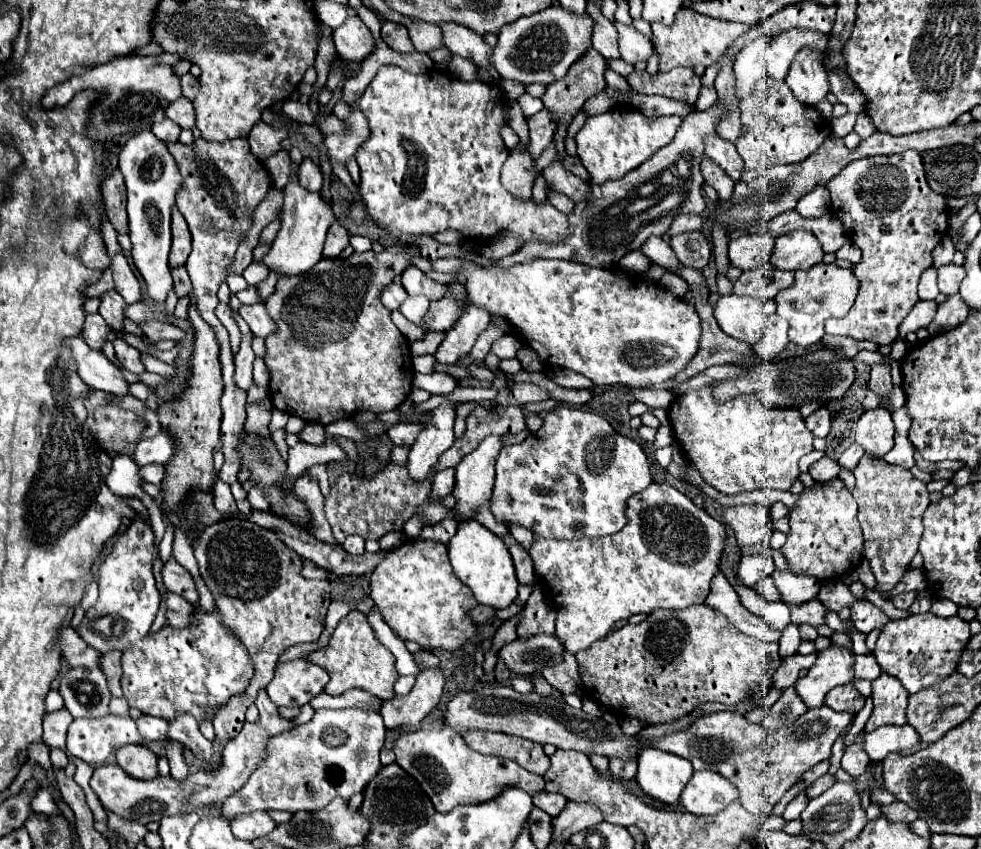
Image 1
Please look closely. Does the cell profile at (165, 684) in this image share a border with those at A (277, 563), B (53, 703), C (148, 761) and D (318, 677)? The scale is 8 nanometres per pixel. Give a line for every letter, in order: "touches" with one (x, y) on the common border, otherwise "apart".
A: touches (247, 654)
B: apart
C: apart
D: apart

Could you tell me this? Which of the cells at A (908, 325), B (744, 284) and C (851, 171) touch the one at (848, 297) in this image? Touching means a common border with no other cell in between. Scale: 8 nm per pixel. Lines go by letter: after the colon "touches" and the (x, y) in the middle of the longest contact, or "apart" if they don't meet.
A: apart
B: touches (787, 287)
C: touches (851, 305)

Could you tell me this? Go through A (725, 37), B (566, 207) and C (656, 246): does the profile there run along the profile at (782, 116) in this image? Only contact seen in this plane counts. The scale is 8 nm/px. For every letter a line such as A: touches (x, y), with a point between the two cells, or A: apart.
A: apart
B: apart
C: apart

